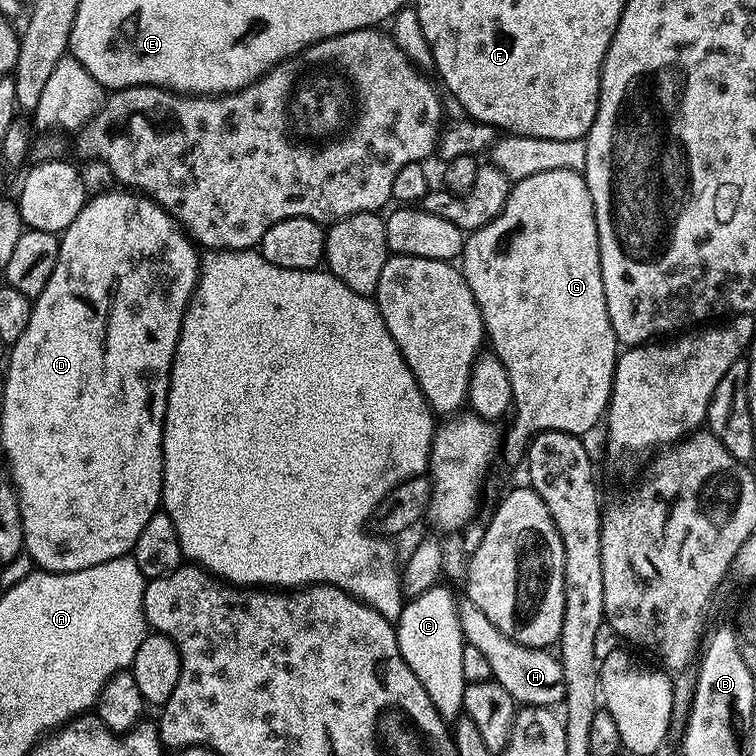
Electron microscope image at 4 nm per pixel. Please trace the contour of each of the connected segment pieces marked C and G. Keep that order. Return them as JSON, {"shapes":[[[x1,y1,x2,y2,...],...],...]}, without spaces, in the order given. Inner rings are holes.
{"shapes":[[[434,586,424,591,413,601,407,601,395,625,396,637,399,642,399,652,407,664,408,669,416,679,421,681,423,688,434,702,435,709,446,722,455,721,463,711,464,690,467,681,462,670,462,654,464,653,465,639,461,630,461,620,458,598,444,586]],[[546,170,542,174,530,174,530,178,522,178,511,185,508,202,486,226,477,232,467,233,462,253,462,271,464,280,472,291,472,300,478,306,480,317,484,320,487,343,492,343,491,351,506,366,506,374,510,374,512,387,512,403,514,412,524,420,524,428,537,428,539,432,547,432,544,424,552,424,553,432,568,432,571,436,583,437,608,411,608,402,612,399,612,379,616,373,618,341,610,314,606,310,606,294,602,282,602,266,600,265,600,239,596,229,594,202,590,198,590,190,583,175,574,170]]]}

